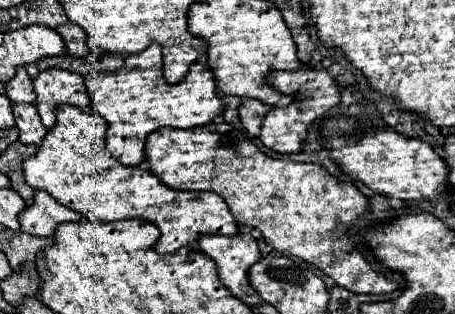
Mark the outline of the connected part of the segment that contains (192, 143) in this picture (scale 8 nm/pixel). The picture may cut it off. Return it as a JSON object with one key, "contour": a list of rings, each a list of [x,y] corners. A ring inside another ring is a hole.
{"contour":[[[208,123],[194,129],[172,129],[160,127],[146,139],[146,161],[150,171],[170,189],[178,191],[214,191],[230,207],[236,223],[250,225],[260,229],[266,243],[278,249],[284,255],[296,255],[332,277],[340,287],[354,293],[392,293],[396,283],[390,283],[384,275],[378,275],[364,257],[352,247],[348,239],[346,221],[356,221],[368,209],[366,197],[350,181],[340,181],[330,175],[324,167],[314,163],[296,163],[286,159],[272,159],[262,153],[252,141],[246,139],[242,131],[228,123]],[[220,153],[232,153],[230,159],[224,159]]]}

